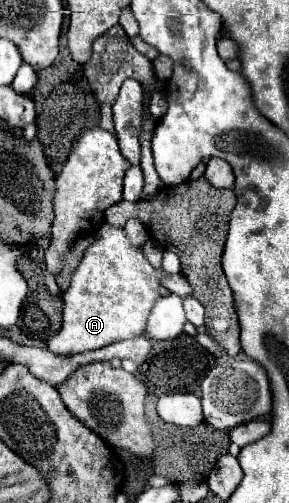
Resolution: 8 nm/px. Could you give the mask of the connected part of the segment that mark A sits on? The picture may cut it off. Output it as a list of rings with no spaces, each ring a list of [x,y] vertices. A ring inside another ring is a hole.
[[[102,225],[96,233],[96,241],[88,247],[80,267],[74,271],[68,291],[62,293],[64,321],[62,329],[48,341],[50,351],[74,355],[142,335],[148,313],[160,297],[158,287],[160,281],[154,267],[140,249],[128,243],[124,229]]]

